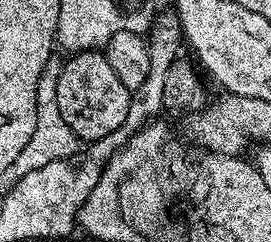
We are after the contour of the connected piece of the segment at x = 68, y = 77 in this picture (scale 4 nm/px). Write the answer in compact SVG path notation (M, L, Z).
M102 51L76 52L66 58L68 60L62 61L59 70L55 99L63 123L70 128L72 136L83 142L100 140L113 134L113 130L125 122L125 114L129 114L132 89L124 86L121 78L117 78Z

